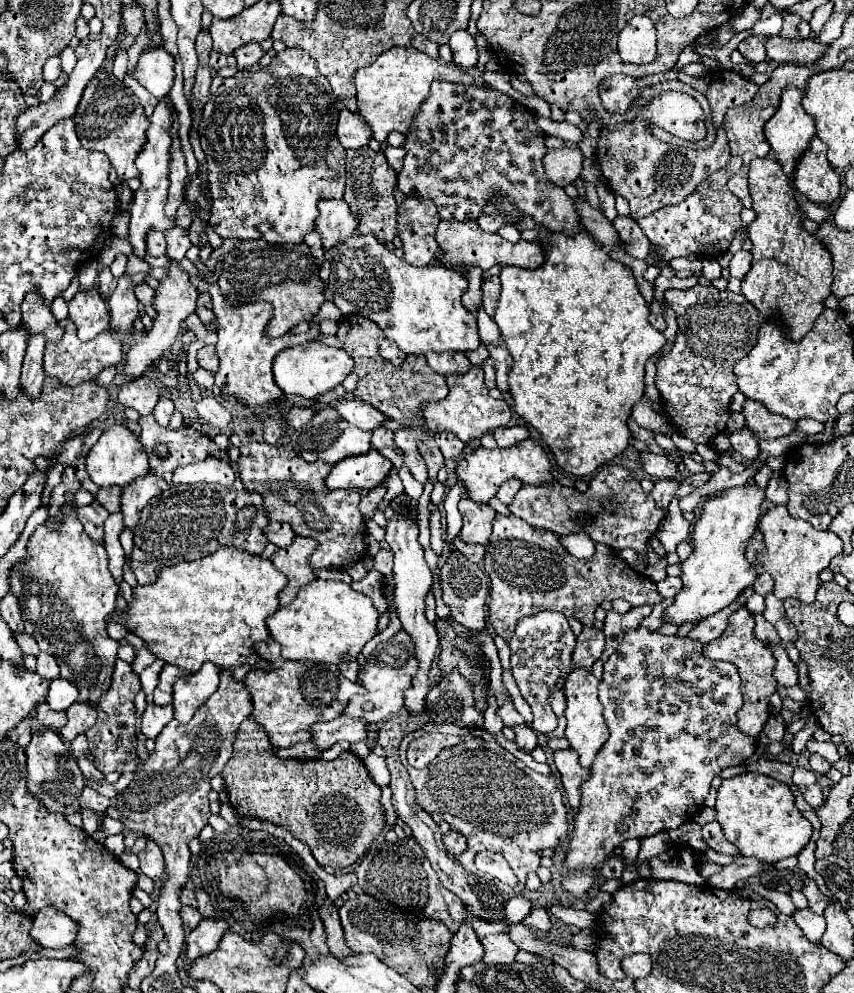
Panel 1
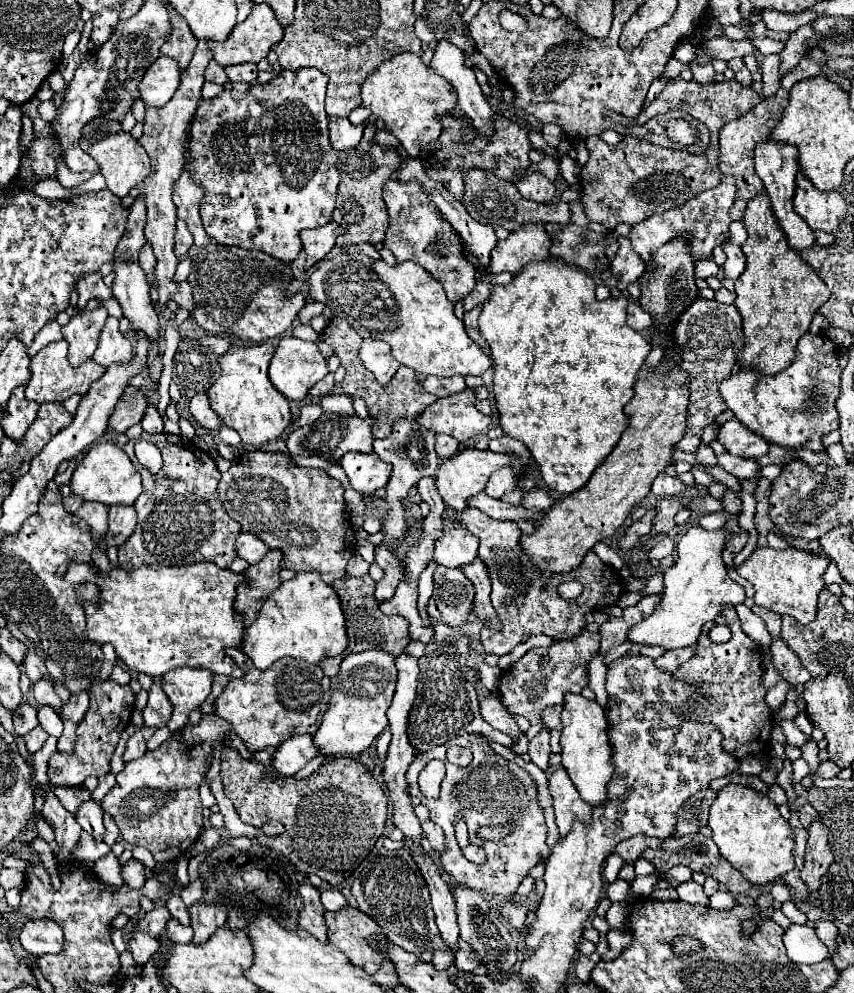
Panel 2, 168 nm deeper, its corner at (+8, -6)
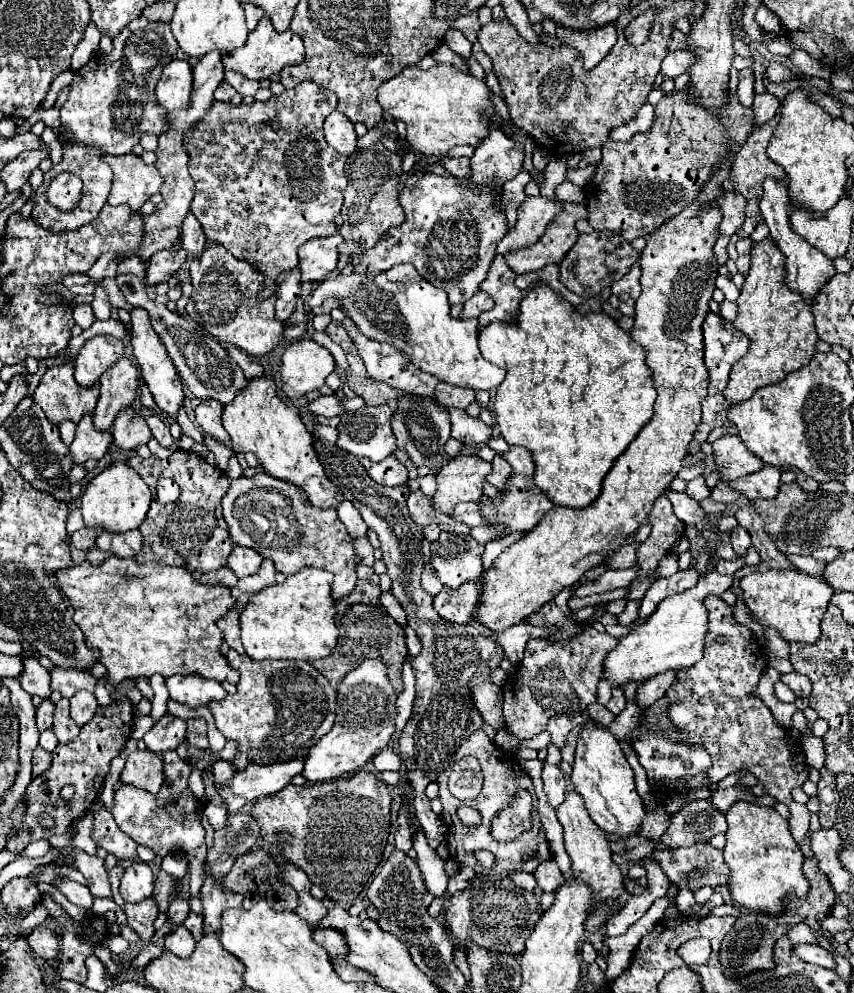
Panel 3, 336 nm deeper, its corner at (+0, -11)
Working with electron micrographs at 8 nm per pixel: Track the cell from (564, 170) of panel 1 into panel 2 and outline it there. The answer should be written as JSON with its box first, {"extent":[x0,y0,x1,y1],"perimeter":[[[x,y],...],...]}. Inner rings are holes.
{"extent":[515,171,557,203],"perimeter":[[[533,171],[525,179],[521,179],[515,187],[519,189],[519,193],[525,199],[531,199],[531,201],[537,201],[537,203],[551,201],[555,197],[555,191],[557,191],[555,183],[551,179],[547,179],[541,171]]]}

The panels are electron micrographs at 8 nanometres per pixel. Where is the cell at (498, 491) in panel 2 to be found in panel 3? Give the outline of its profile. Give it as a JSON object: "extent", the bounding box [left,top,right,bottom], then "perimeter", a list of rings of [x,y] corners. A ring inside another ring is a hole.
{"extent":[487,454,511,488],"perimeter":[[[495,454],[495,458],[493,458],[491,464],[493,464],[493,470],[489,472],[487,480],[489,480],[495,488],[503,488],[503,484],[507,482],[507,478],[509,478],[509,474],[511,474],[511,466],[503,460],[501,454]]]}

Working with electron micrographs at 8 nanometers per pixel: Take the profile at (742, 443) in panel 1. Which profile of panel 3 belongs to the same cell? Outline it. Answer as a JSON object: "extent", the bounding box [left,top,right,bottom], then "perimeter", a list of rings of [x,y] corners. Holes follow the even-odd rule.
{"extent":[729,466,781,500],"perimeter":[[[763,466],[759,472],[755,472],[751,476],[743,476],[739,480],[733,480],[729,486],[739,490],[749,500],[775,498],[777,490],[779,490],[779,476],[781,476],[781,470]]]}

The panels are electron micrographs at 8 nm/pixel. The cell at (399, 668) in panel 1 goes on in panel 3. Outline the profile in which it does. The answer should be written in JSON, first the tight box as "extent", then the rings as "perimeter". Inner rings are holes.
{"extent":[303,660,397,782],"perimeter":[[[365,660],[351,670],[337,690],[337,718],[329,734],[325,734],[305,758],[303,776],[307,782],[329,782],[343,774],[361,770],[377,756],[395,732],[395,700],[397,692],[387,680],[387,668],[381,660]]]}

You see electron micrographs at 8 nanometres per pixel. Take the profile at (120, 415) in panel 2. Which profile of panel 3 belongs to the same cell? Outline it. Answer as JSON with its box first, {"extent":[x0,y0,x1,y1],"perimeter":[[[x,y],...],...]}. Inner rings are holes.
{"extent":[113,410,151,450],"perimeter":[[[123,410],[119,420],[115,420],[113,428],[113,442],[123,450],[135,450],[141,444],[147,444],[151,438],[151,432],[147,428],[147,422],[137,416],[135,410]]]}

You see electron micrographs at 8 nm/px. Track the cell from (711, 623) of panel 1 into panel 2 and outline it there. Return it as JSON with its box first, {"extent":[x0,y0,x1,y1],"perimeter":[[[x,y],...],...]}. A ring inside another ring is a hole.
{"extent":[657,643,697,671],"perimeter":[[[693,643],[691,647],[683,647],[683,649],[669,649],[663,657],[657,659],[657,667],[661,669],[667,669],[667,671],[677,671],[677,667],[681,663],[685,663],[687,659],[691,659],[695,655],[695,649],[697,649],[697,643]]]}

